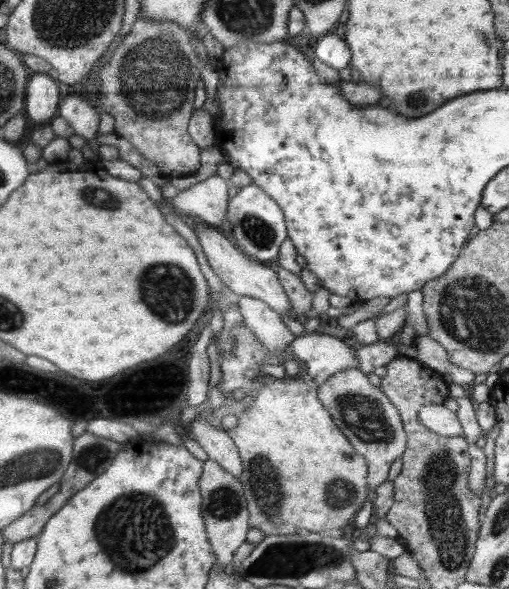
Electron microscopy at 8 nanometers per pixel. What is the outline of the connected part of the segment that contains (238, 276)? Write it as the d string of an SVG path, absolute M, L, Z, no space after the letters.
M196 217L187 220L191 228L197 233L199 244L205 253L212 271L231 292L238 295L251 296L251 298L256 298L257 300L263 300L265 304L268 304L275 312L280 314L291 313L291 301L289 301L285 289L279 283L275 271L253 260L253 258L249 258L245 252L241 252L229 238L217 231L215 227L202 222Z

